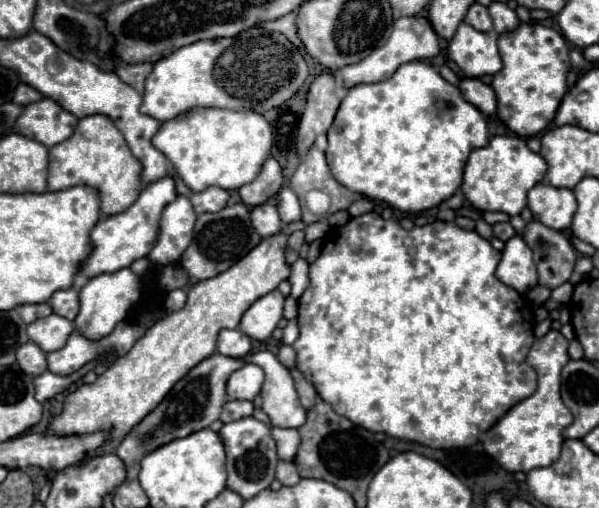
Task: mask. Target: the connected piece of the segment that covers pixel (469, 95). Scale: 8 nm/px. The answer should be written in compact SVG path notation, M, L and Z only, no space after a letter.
M463 77L459 81L459 89L461 89L463 97L469 103L473 103L479 111L483 111L485 115L495 115L495 93L481 79L467 79L467 77Z

